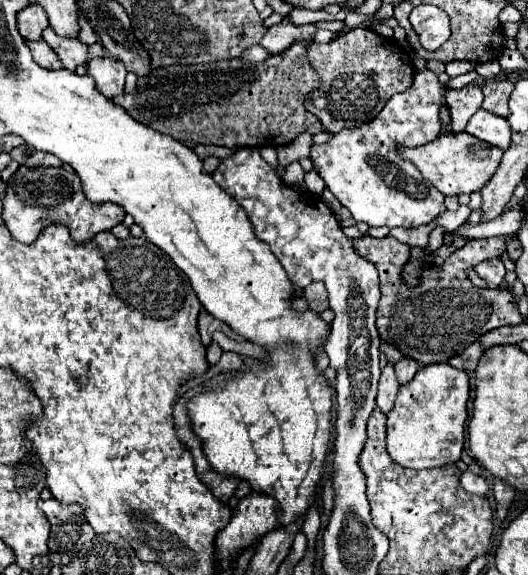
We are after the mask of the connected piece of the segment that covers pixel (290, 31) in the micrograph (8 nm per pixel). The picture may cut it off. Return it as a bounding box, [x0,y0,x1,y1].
[261,17,317,55]

